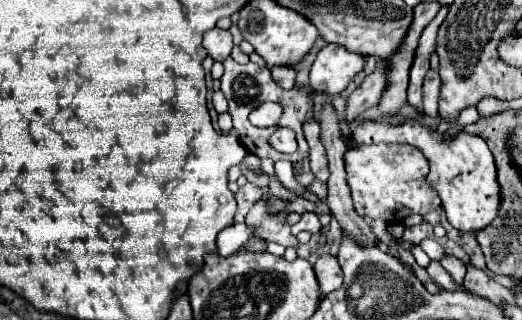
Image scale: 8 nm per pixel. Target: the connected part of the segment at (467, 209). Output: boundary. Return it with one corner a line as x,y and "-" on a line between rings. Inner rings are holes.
367,121
367,123
357,125
357,129
353,131
353,141
357,145
379,143
379,141
409,143
421,149
425,157
429,157
429,163
431,163
429,183
439,193
449,223
455,229
459,229
461,233
465,231
477,233
485,229
487,225
491,225
493,219
497,219
499,205
501,205
501,187
497,183
497,165
495,165
495,159
487,143
481,137
459,133
455,139
445,143
445,135
439,135
437,131
431,131
419,125
419,121
407,121
405,125
399,125
399,127

